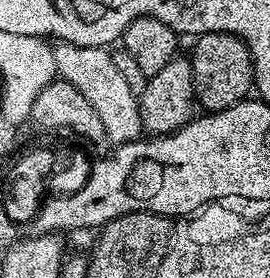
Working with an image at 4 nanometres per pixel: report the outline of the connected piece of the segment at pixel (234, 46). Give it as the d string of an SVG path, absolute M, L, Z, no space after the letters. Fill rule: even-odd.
M212 32L193 39L194 51L188 54L194 77L194 97L203 111L223 110L242 101L251 93L254 84L254 65L246 41L237 34Z

